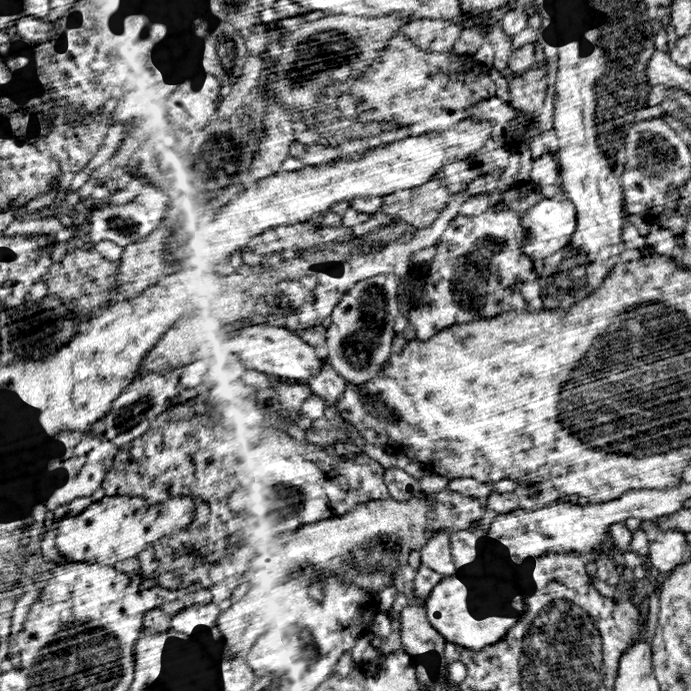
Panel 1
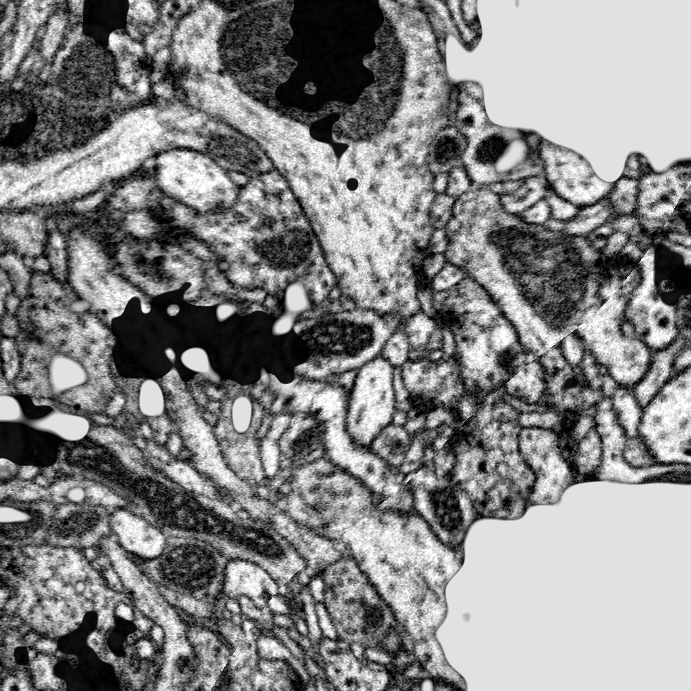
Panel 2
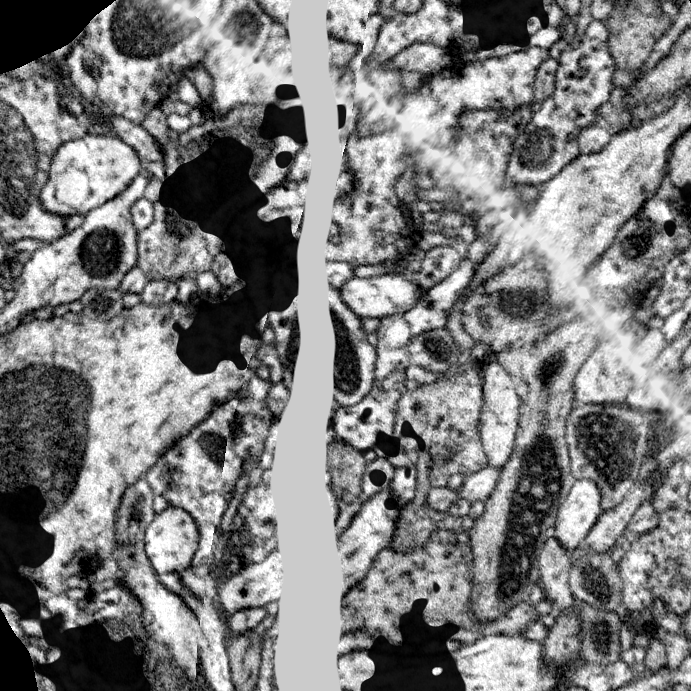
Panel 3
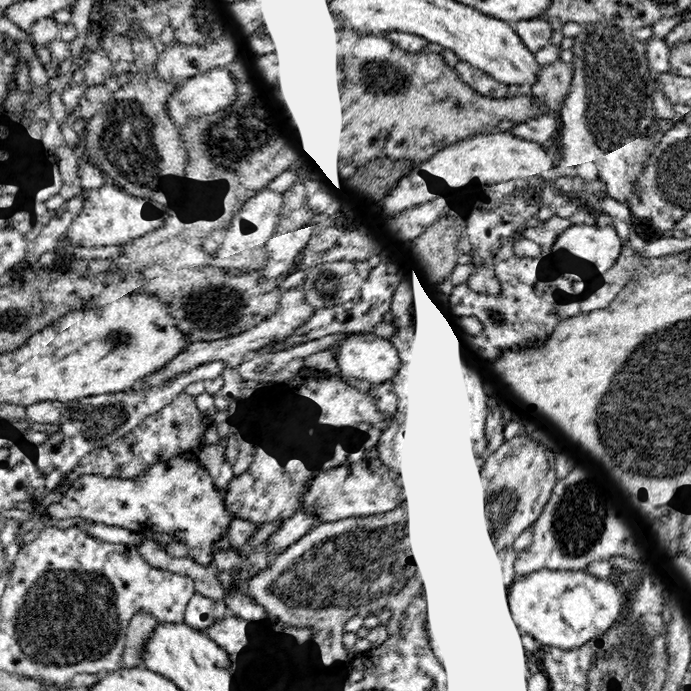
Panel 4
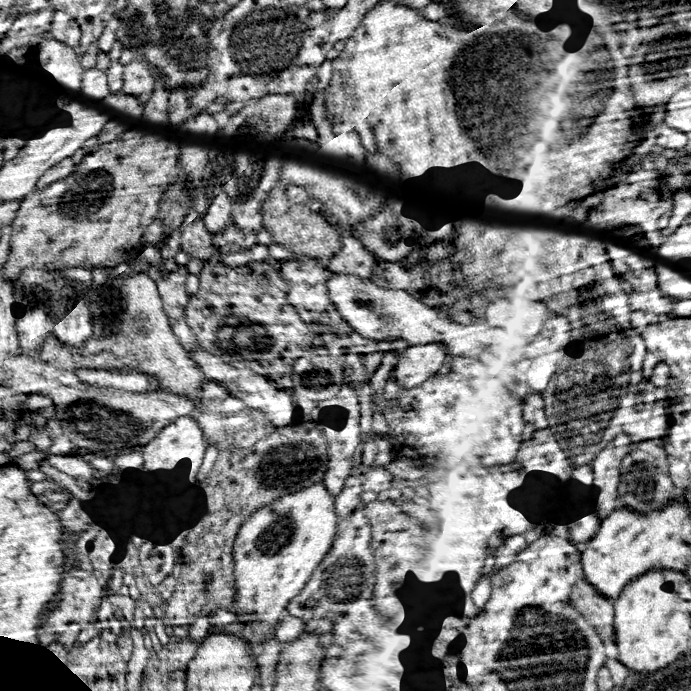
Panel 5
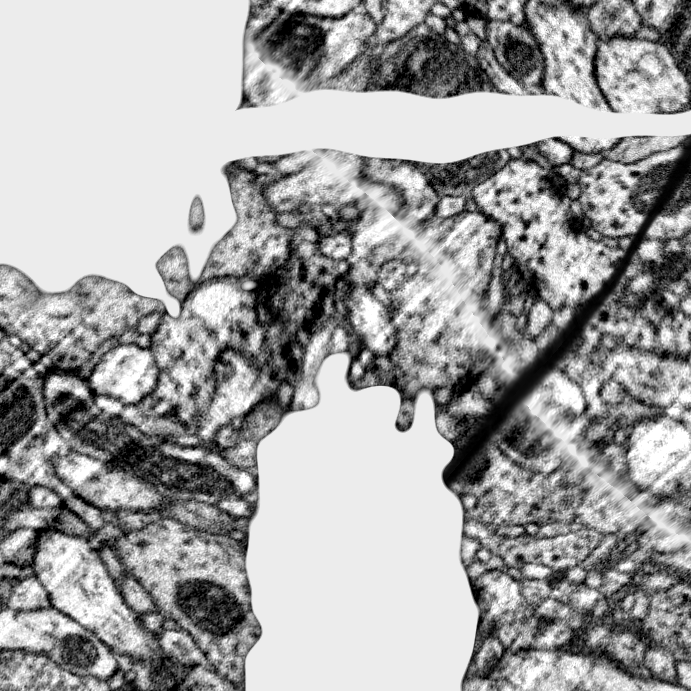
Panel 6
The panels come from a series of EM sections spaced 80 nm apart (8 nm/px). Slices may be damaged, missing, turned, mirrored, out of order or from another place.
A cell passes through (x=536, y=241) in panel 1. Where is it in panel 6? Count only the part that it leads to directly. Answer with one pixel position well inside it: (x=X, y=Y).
(x=126, y=372)

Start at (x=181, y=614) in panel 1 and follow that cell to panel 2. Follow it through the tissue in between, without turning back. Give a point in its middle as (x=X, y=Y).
(x=629, y=411)

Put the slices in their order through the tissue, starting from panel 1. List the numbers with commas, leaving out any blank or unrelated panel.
1, 2, 3, 4, 5, 6

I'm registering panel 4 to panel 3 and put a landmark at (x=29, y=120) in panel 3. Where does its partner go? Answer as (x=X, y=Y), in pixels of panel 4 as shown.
(x=574, y=687)

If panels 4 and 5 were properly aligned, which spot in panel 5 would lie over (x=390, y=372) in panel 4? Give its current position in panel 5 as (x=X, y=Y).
(x=432, y=359)

